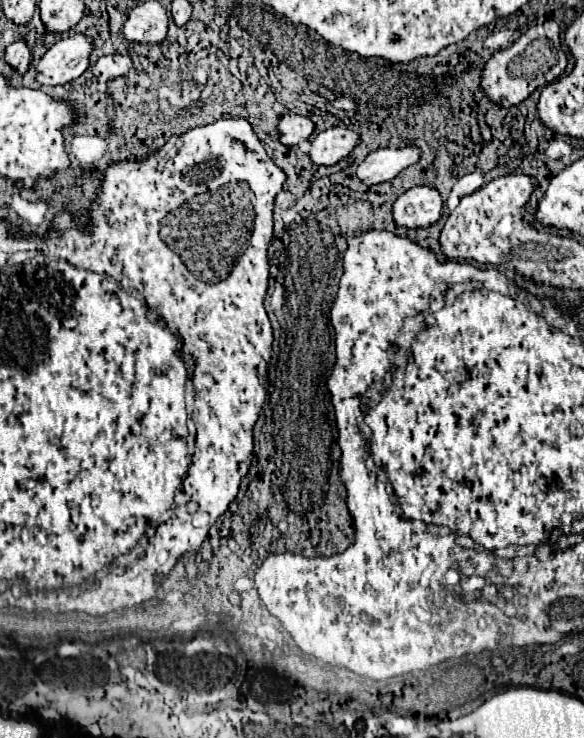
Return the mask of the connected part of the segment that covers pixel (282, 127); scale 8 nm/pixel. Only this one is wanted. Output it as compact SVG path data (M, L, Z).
M285 114L277 124L279 140L285 146L295 146L301 140L307 140L311 136L313 128L315 126L307 116L297 116L297 114Z

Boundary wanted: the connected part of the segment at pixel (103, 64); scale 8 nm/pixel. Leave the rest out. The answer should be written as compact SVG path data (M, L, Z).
M109 54L109 56L101 56L95 64L93 64L93 76L99 82L111 82L115 78L121 78L129 72L131 68L131 58L123 56L123 54Z

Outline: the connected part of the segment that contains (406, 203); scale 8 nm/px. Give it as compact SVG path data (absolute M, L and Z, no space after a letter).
M415 186L393 204L393 220L403 228L429 228L441 218L443 200L431 186Z

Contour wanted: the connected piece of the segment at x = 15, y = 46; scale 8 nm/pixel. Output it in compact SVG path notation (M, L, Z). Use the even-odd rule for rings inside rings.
M23 40L9 44L9 46L5 48L3 60L5 60L13 70L17 70L17 72L23 76L23 74L27 72L29 64L31 64L31 52L29 52L29 46L27 46Z

